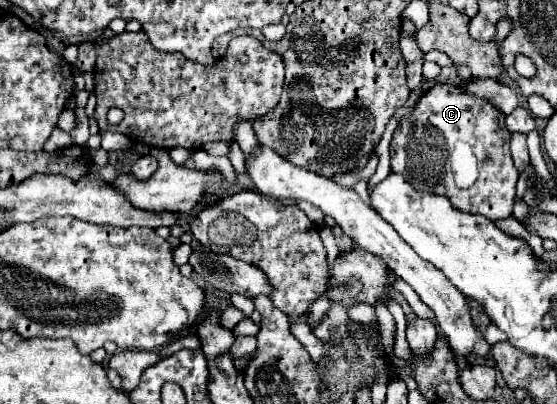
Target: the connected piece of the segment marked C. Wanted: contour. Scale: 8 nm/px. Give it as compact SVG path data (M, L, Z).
M436 85L424 97L420 97L414 115L402 123L400 131L394 133L390 143L390 159L394 173L404 175L404 179L408 179L408 183L412 183L416 189L420 183L432 193L446 195L460 211L480 213L492 221L512 215L516 181L520 173L510 157L510 133L504 125L504 113L488 99L468 95L460 87Z

